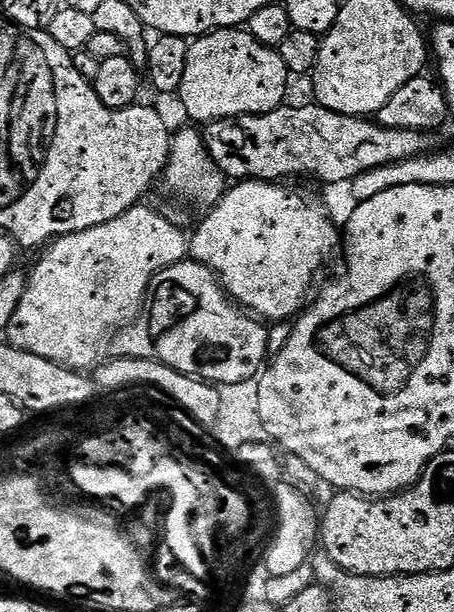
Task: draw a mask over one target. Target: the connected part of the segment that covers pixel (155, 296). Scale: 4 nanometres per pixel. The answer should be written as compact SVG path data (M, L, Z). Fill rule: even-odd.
M185 259L162 270L148 288L144 307L136 320L116 330L110 338L113 358L133 357L136 360L154 360L190 377L211 382L221 387L259 378L266 362L269 326L263 320L237 305L224 291L220 278L200 262Z

